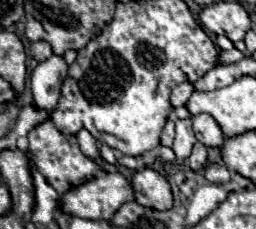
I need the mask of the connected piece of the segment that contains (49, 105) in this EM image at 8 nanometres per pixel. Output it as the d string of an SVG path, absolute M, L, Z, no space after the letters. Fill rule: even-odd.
M52 55L48 57L44 63L38 63L36 69L32 71L32 95L34 95L34 103L42 109L46 109L48 113L52 113L52 109L58 103L60 97L60 87L62 81L66 77L68 65L64 61L64 57L60 55Z

